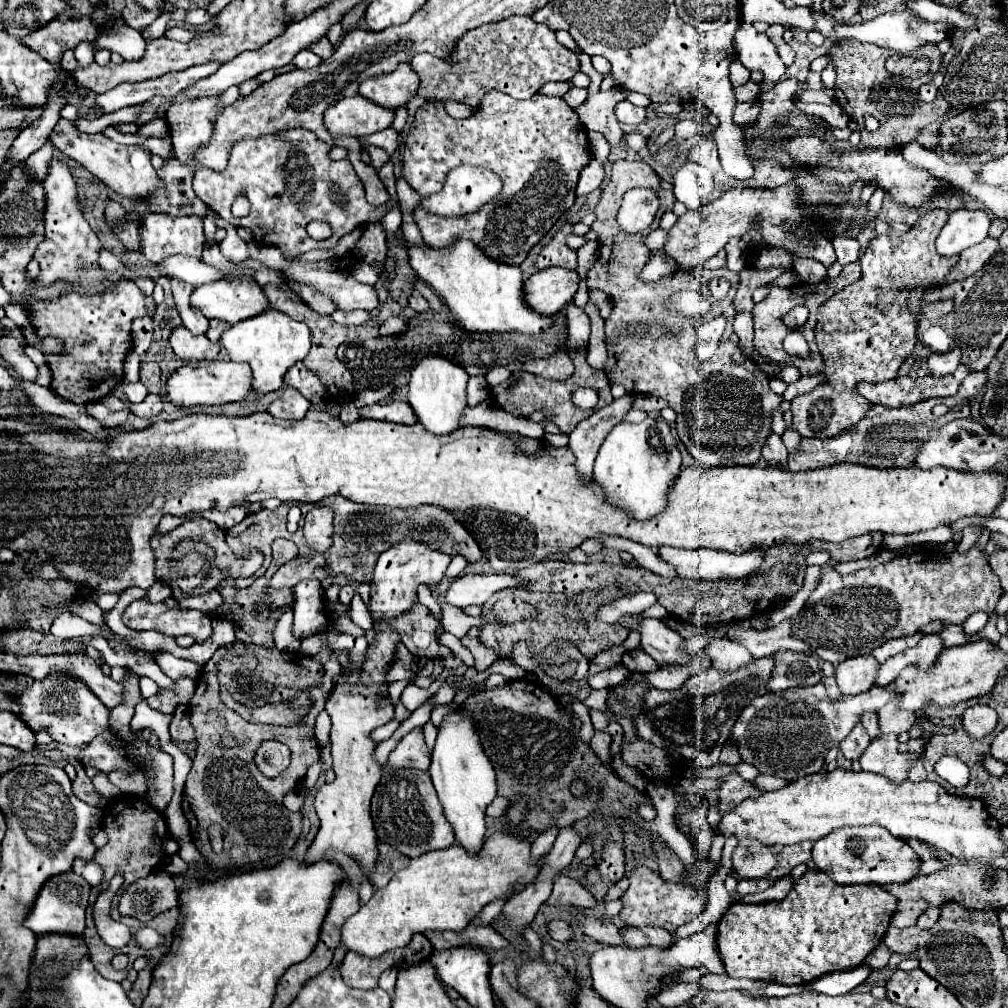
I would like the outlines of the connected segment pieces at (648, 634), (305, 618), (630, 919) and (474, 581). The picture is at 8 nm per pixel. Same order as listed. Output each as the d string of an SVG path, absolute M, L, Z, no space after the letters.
M624 615L620 619L628 629L638 629L642 633L644 651L656 659L660 665L690 665L696 655L682 649L684 639L680 633L664 627L658 619L640 619L638 615Z
M302 579L296 583L294 595L294 635L304 639L326 631L328 625L324 625L324 589L320 581Z
M644 865L634 867L628 873L630 887L622 895L622 913L620 919L628 927L664 927L664 929L678 929L690 921L694 921L706 907L706 901L696 893L694 887L686 887L684 883L672 883L656 875Z
M484 573L484 575L462 575L452 581L446 591L446 601L454 607L484 605L494 591L516 587L518 581L508 573Z

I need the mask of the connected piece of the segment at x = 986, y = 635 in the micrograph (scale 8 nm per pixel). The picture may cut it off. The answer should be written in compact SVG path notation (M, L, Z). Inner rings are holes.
M992 613L992 617L990 617L990 621L986 623L986 629L984 631L980 631L980 633L976 633L976 637L978 639L986 639L986 641L990 641L990 643L998 643L1000 641L1000 631L996 629L996 615Z

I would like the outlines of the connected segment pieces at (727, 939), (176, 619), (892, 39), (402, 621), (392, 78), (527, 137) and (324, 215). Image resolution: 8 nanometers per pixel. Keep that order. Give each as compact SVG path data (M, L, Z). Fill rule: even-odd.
M808 869L794 889L782 901L770 903L732 903L718 923L716 943L724 961L726 973L734 979L760 979L768 983L802 985L826 973L854 969L864 963L870 951L884 939L888 931L896 897L878 885L836 885L826 873Z
M134 601L126 607L122 615L124 623L130 629L144 631L154 629L170 637L178 635L190 635L196 643L204 643L212 635L212 621L202 611L178 611L168 609L164 603L146 603L146 601Z
M884 13L878 15L872 21L862 21L858 25L850 25L850 23L838 23L834 17L824 15L822 19L818 19L814 23L814 29L818 29L826 39L832 41L864 41L864 43L876 43L880 47L888 47L894 49L900 55L908 55L914 49L918 49L924 43L940 43L946 39L946 27L944 25L932 25L932 23L922 23L920 17L916 13Z
M416 603L408 613L390 619L388 621L392 629L398 631L402 643L408 647L408 651L416 657L430 657L430 659L438 659L438 657L448 657L450 651L440 647L436 643L436 627L438 627L438 619L430 613L428 607Z
M400 63L392 73L384 73L380 77L368 77L368 81L362 81L358 91L362 97L378 105L398 109L406 105L412 95L416 95L418 77L408 63Z
M492 89L466 119L452 119L440 101L426 101L416 111L406 139L402 175L412 189L426 197L440 191L448 171L462 163L484 163L484 167L500 173L504 181L500 197L478 213L444 219L416 209L414 221L424 243L432 249L450 249L456 241L468 239L492 261L520 265L562 213L572 207L578 175L590 159L588 131L562 97L536 93L532 99L518 101Z
M296 127L296 129L284 129L280 133L272 133L272 135L264 135L258 139L240 139L236 141L236 145L232 145L232 153L228 159L228 165L224 171L216 173L212 169L204 169L204 167L194 167L194 191L196 195L224 221L236 225L236 227L248 227L254 233L254 239L266 245L278 245L282 249L284 255L300 255L306 253L310 249L326 249L326 247L334 247L338 243L338 239L346 233L352 233L354 229L360 227L360 221L380 221L394 205L398 205L398 201L390 199L384 205L370 205L364 199L364 185L360 181L360 177L356 175L352 163L348 159L340 159L340 161L332 161L328 157L332 145L326 141L320 141L316 137L316 133L304 129L304 127ZM336 185L340 189L340 193L344 195L344 203L338 203L330 197L330 187ZM240 189L246 189L248 201L250 201L250 213L246 217L234 217L230 211L230 205L234 201L234 197L240 193ZM310 221L326 221L332 227L332 237L324 239L324 241L316 241L306 233L306 225Z

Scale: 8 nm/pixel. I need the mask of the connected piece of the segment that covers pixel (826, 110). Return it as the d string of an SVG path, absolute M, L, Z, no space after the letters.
M798 103L798 107L804 111L804 113L812 113L812 115L818 115L818 117L824 117L832 127L848 127L850 123L850 117L846 115L846 111L838 105L838 103L832 103L832 105L818 105L818 103Z

